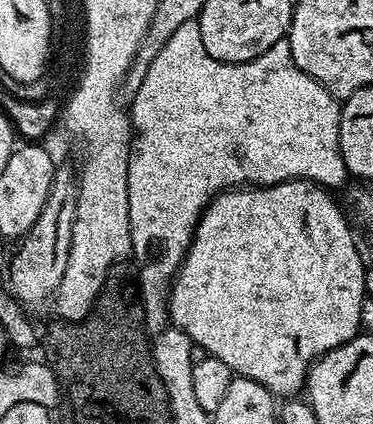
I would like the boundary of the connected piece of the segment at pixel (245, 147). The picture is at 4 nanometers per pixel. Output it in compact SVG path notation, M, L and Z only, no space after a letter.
M197 21L188 24L180 24L180 28L176 28L176 32L172 32L171 38L164 44L164 48L160 48L160 53L156 55L156 60L152 60L152 68L148 68L148 76L144 76L144 84L140 84L140 92L136 92L136 96L132 99L128 106L130 115L130 124L132 127L132 141L130 143L130 159L128 160L128 220L130 221L130 249L133 257L138 257L143 262L142 278L140 274L140 301L142 304L142 313L146 315L146 333L150 336L163 334L168 328L168 295L170 293L170 281L177 274L179 266L186 258L186 253L190 247L190 241L194 239L194 229L198 226L198 222L202 219L202 212L206 206L217 194L231 188L249 188L252 186L275 186L281 182L291 182L297 178L302 178L306 182L317 182L323 188L335 188L334 186L342 186L348 181L346 173L346 165L344 164L344 156L340 152L340 116L342 115L342 107L339 99L330 95L322 85L316 80L312 80L312 76L308 76L300 68L296 68L296 64L292 60L292 52L290 51L289 41L283 40L272 44L272 48L268 48L268 52L264 52L260 56L256 56L247 62L221 62L212 56L208 56L208 52L204 48L204 40L200 40L200 28Z

